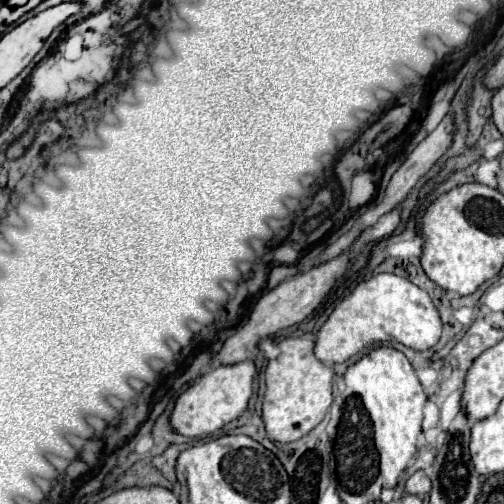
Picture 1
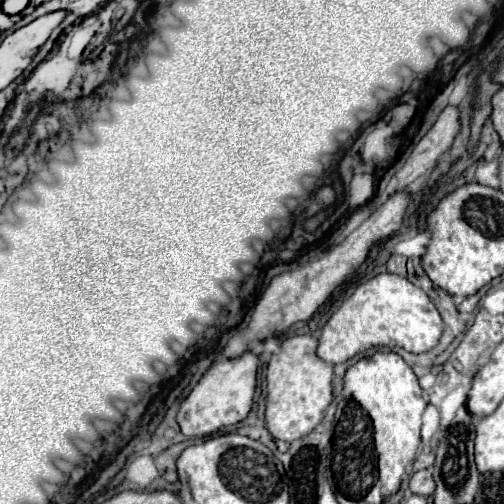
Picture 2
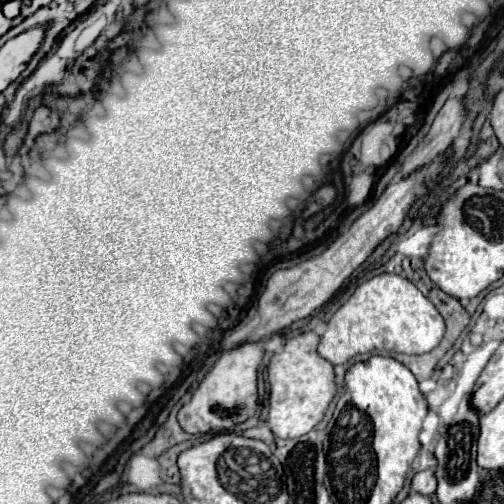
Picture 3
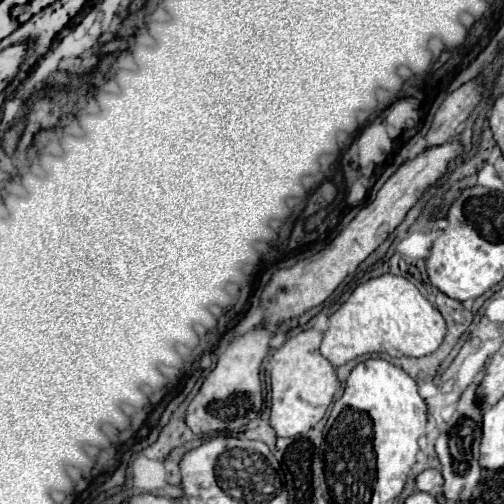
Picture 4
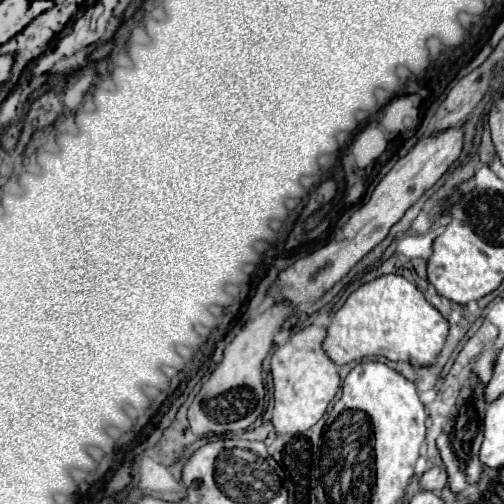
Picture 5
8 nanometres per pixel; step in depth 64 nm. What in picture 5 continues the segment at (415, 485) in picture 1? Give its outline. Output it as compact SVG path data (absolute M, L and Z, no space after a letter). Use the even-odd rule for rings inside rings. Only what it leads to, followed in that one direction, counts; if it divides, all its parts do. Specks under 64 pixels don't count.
M434 466L432 470L428 470L422 478L420 478L420 486L424 490L430 490L430 492L440 492L444 486L448 484L448 474L444 468L440 466Z

